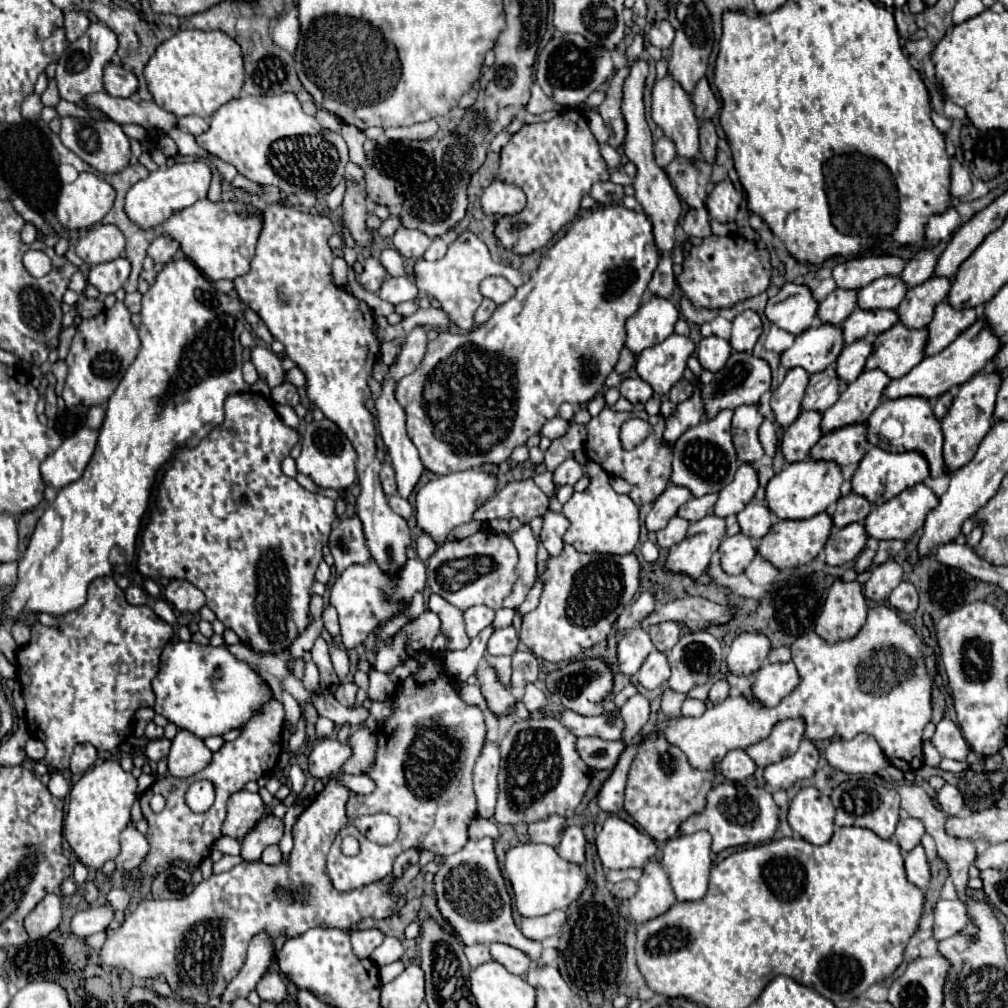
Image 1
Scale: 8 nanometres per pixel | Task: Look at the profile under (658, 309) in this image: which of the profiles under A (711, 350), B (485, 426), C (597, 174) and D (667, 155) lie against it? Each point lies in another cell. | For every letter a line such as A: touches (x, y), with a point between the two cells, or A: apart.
A: apart
B: touches (629, 318)
C: apart
D: apart

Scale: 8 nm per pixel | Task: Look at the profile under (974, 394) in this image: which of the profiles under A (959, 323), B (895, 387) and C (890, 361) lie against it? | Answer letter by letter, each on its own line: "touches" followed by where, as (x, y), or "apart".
A: apart
B: touches (973, 375)
C: apart

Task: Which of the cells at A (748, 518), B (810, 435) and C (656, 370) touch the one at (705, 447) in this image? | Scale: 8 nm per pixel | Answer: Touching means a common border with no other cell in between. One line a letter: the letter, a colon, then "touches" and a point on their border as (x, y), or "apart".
A: apart
B: apart
C: apart

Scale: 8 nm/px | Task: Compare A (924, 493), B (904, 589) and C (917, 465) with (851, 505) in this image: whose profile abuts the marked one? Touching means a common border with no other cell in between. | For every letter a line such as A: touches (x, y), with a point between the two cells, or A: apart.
A: touches (869, 513)
B: apart
C: touches (863, 496)

